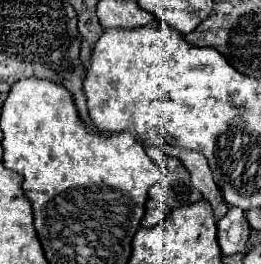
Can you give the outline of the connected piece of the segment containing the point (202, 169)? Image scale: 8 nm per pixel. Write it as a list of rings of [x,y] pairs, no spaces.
[[[170,144],[160,146],[160,150],[166,156],[174,156],[174,158],[178,158],[184,164],[184,168],[192,176],[194,188],[198,188],[202,192],[202,198],[210,202],[216,220],[224,218],[226,212],[228,212],[228,204],[224,202],[218,186],[212,180],[212,172],[210,172],[210,166],[208,166],[206,158],[202,158],[202,154],[198,154],[198,152],[192,152],[192,150],[180,148],[180,146],[170,146]]]

